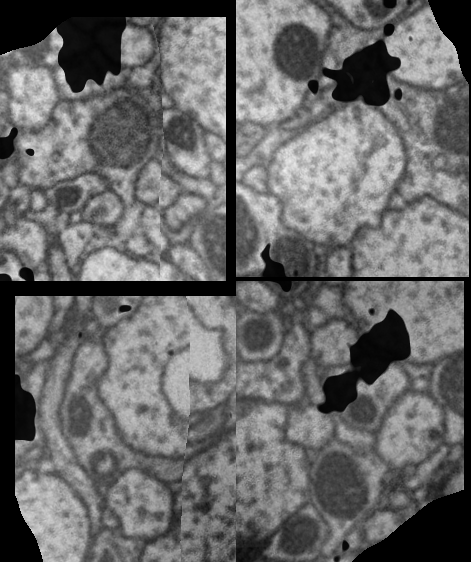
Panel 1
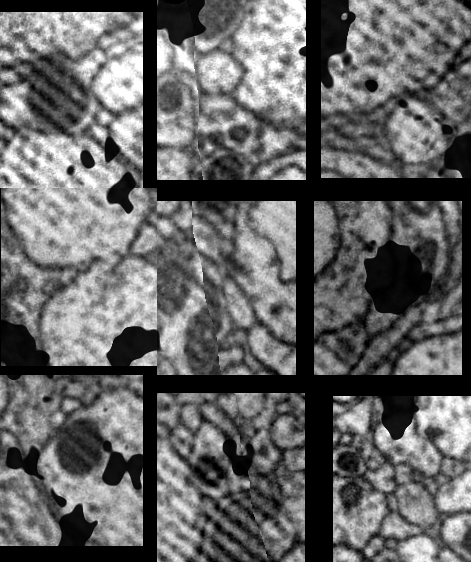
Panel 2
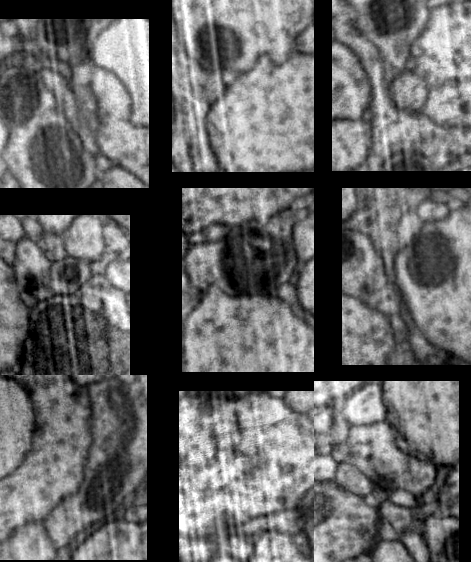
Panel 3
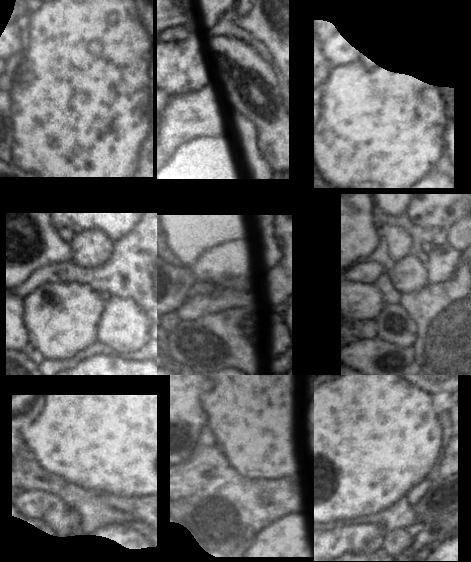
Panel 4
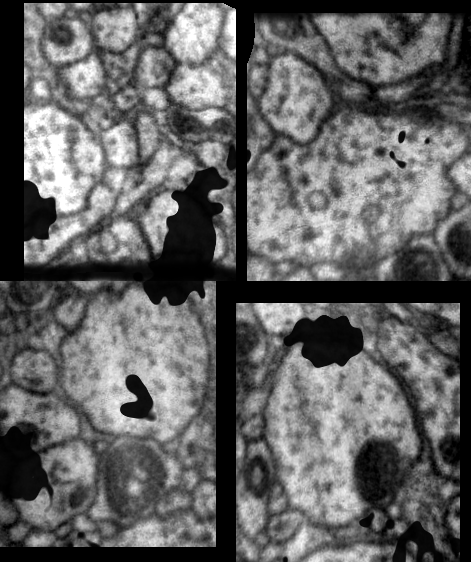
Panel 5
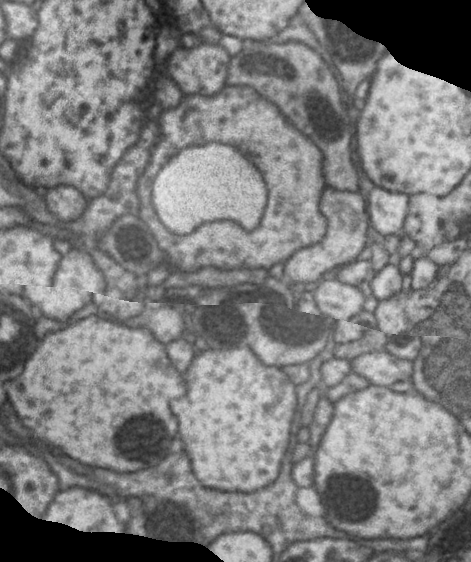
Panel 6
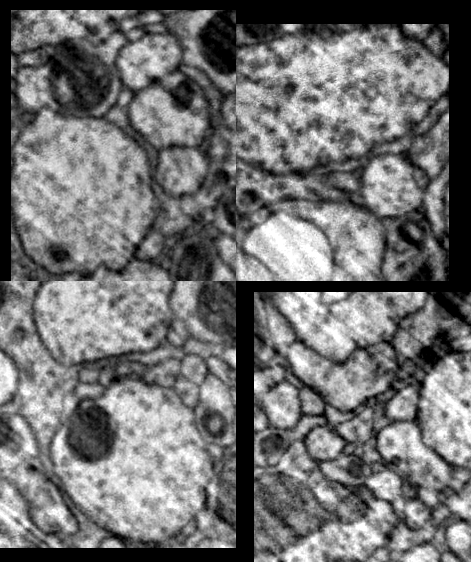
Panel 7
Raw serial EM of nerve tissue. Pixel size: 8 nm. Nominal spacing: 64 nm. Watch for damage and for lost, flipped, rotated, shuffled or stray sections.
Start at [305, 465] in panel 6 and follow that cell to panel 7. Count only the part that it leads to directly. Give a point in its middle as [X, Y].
[84, 392]

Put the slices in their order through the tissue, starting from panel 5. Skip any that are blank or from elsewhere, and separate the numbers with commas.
5, 1, 2, 7, 4, 3, 6

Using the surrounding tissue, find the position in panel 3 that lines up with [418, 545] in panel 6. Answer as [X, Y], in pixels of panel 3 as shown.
[418, 346]

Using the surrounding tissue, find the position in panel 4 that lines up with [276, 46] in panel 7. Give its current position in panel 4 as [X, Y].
[21, 122]

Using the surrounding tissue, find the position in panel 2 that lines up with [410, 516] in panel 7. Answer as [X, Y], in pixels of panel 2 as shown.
[407, 508]

